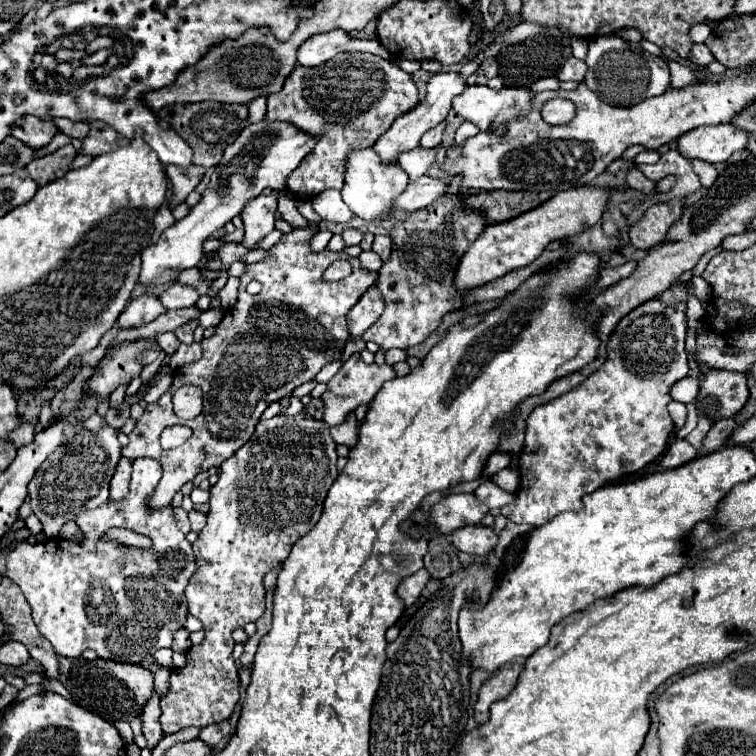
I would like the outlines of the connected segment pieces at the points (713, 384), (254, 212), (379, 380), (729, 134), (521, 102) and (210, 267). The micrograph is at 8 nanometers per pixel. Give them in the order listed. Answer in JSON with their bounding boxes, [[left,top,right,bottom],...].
[[696,370,750,422],[240,192,278,250],[322,354,394,426],[678,124,746,164],[452,86,534,132],[198,252,222,280]]

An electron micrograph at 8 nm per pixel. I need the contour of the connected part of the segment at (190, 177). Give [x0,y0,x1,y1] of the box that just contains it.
[166,166,206,210]

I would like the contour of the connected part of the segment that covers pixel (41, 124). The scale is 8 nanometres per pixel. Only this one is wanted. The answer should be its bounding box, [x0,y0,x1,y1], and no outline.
[12,116,58,148]

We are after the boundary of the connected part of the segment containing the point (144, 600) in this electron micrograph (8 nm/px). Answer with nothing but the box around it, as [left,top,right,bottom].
[6,458,196,664]

